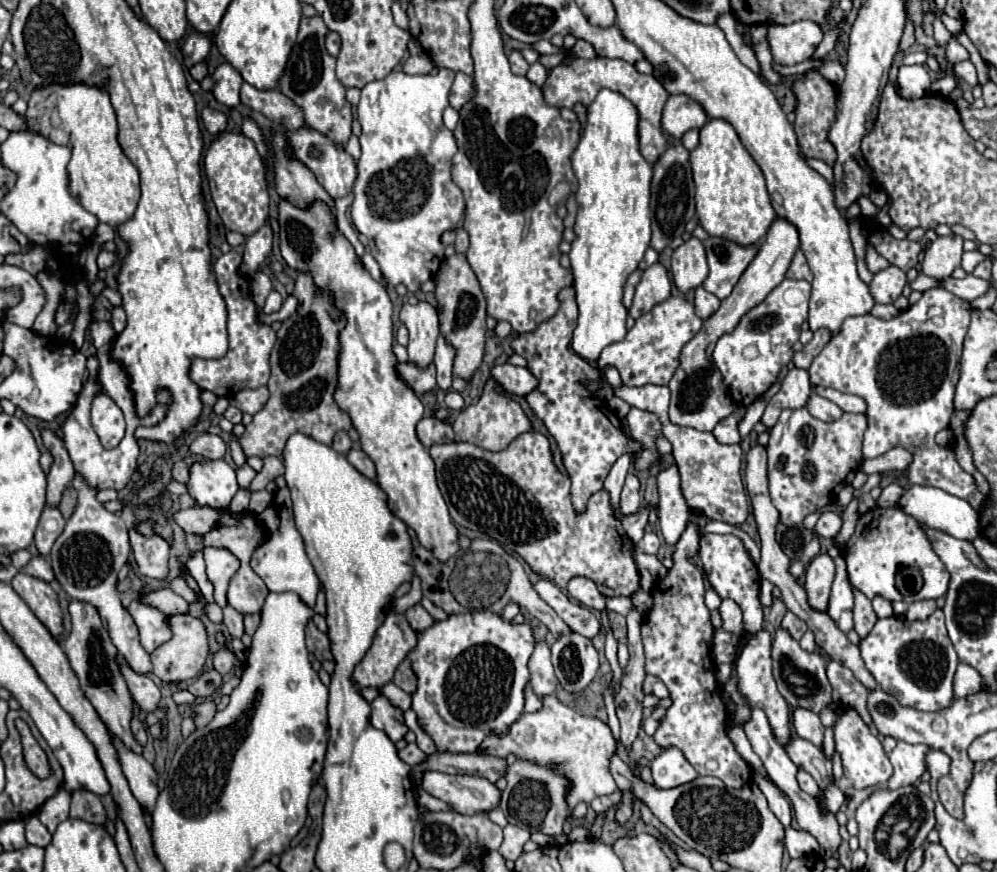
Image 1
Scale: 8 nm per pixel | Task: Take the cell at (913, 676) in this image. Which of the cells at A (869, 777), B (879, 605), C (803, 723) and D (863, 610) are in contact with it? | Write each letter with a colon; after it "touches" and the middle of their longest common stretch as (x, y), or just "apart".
A: apart
B: touches (886, 617)
C: apart
D: touches (870, 630)

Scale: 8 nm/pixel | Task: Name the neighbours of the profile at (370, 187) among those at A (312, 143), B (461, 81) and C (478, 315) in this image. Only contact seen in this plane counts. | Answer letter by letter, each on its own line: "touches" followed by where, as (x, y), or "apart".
A: touches (356, 176)
B: touches (450, 89)
C: touches (438, 268)

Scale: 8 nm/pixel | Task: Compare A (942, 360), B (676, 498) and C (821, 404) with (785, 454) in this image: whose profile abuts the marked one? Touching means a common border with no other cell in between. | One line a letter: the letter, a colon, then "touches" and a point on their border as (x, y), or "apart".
A: touches (863, 435)
B: apart
C: touches (821, 419)

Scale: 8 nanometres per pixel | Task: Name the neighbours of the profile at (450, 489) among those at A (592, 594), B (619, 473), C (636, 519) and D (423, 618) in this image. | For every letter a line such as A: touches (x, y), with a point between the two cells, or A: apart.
A: touches (590, 579)
B: touches (611, 503)
C: touches (626, 532)
D: apart

